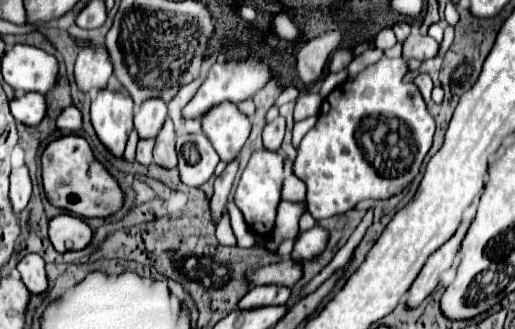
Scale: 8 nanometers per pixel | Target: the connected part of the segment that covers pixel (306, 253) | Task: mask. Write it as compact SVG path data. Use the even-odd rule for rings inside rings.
M315 225L313 229L301 233L291 257L297 261L307 259L307 257L315 257L317 253L321 253L325 249L325 243L327 243L327 231L319 225Z

